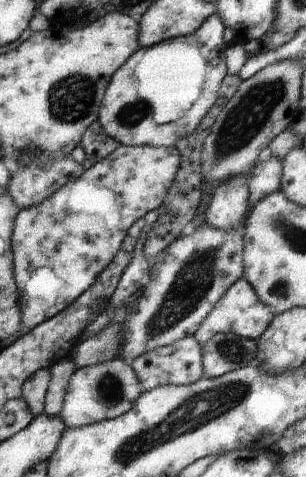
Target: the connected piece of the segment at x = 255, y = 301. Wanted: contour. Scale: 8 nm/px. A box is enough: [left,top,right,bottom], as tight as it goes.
[193,278,274,345]

